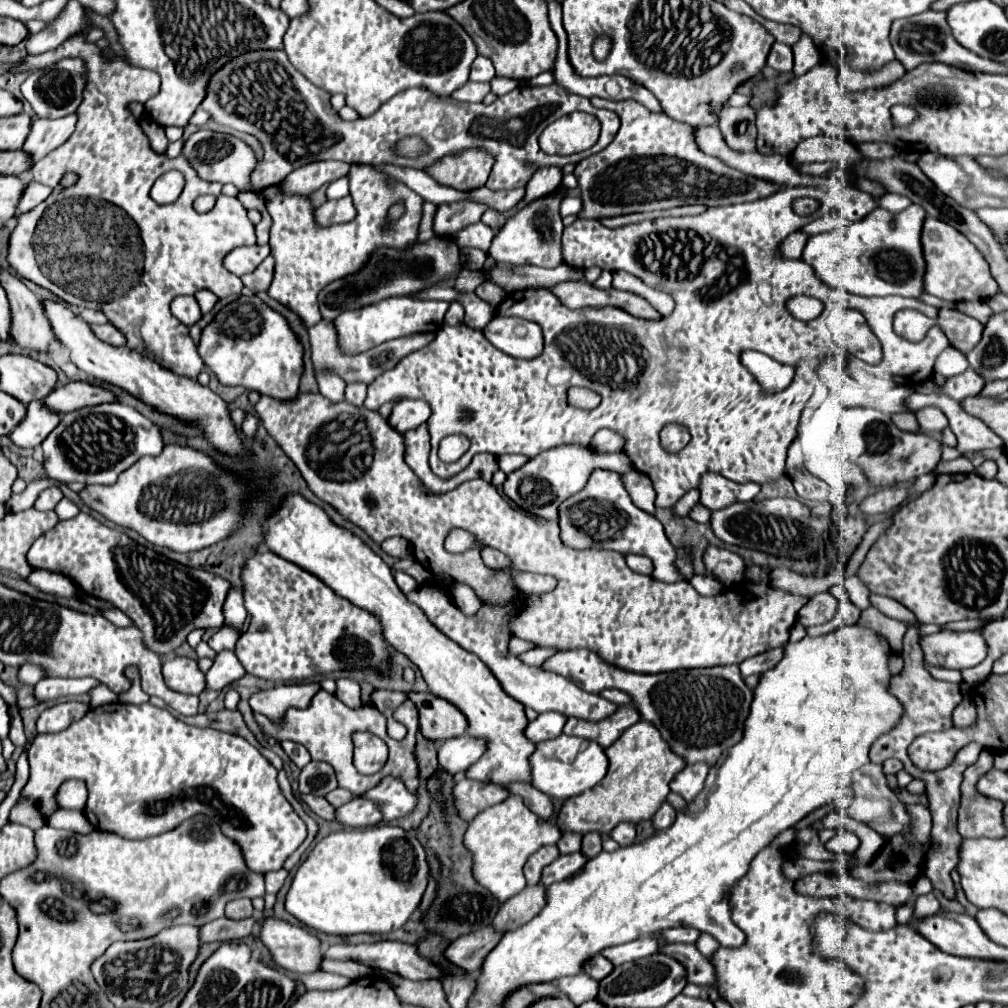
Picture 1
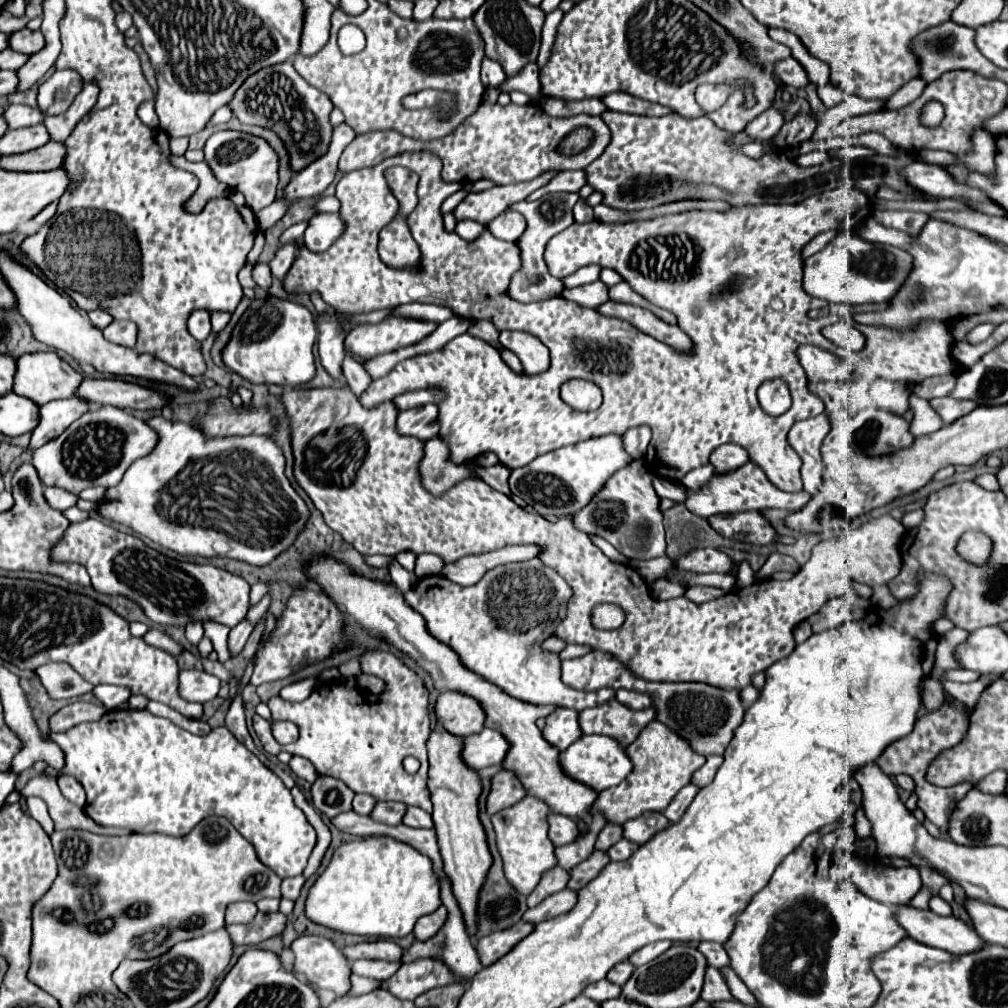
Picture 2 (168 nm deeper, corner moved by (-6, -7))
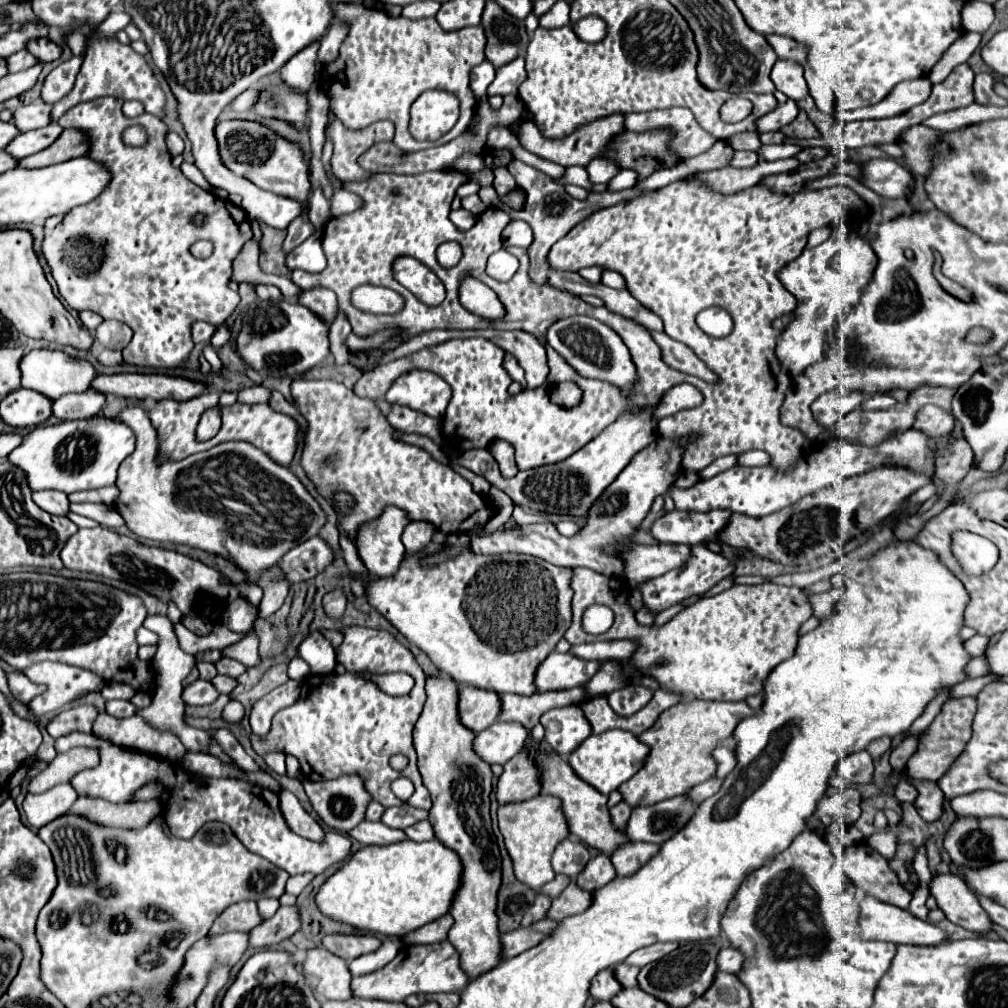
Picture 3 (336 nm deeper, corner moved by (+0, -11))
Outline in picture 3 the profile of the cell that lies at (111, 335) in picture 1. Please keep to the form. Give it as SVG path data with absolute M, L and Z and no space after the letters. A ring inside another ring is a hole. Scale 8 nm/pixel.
M102 321L96 329L96 341L106 349L124 349L132 339L132 331L120 321Z

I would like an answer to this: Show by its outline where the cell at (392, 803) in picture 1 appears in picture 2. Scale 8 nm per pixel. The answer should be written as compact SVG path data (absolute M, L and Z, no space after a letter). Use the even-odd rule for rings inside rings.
M408 807L406 815L404 815L404 823L408 827L424 827L424 829L434 829L432 823L432 815L422 811L420 807Z

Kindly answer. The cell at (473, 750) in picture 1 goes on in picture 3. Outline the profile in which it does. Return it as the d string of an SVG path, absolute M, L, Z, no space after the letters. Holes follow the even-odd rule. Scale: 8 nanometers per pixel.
M496 721L476 735L472 747L488 765L504 765L522 749L526 735L528 731L520 723Z

